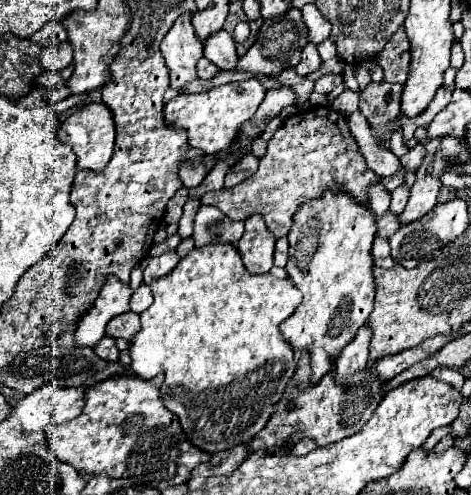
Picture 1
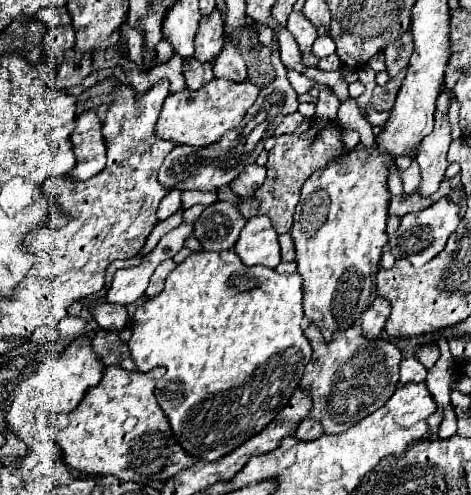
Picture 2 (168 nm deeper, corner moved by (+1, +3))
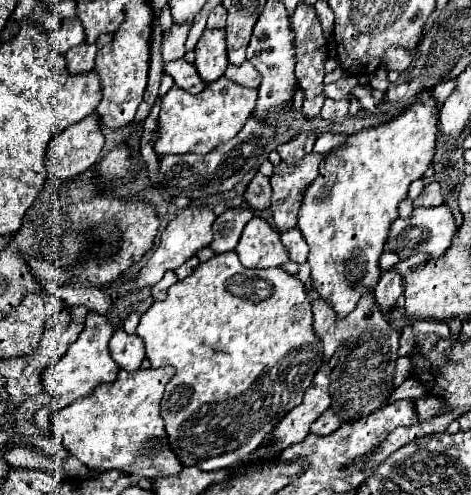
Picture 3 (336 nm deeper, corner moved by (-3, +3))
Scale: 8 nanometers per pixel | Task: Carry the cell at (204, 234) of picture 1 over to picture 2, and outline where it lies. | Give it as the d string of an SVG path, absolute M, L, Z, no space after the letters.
M215 202L207 206L193 224L193 234L201 242L203 250L227 250L237 242L245 222L247 220L235 204Z

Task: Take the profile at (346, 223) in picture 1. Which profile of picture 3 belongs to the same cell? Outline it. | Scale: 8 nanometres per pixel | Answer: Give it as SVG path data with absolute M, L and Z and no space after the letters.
M429 90L421 92L419 96L421 102L417 102L387 124L365 128L347 136L345 144L337 146L323 158L319 166L319 176L313 180L303 196L299 210L299 230L309 244L307 262L311 266L311 280L319 296L331 302L339 318L345 318L357 306L363 292L373 290L379 282L379 256L385 248L389 226L399 216L397 206L401 200L407 198L409 184L423 178L435 156L435 134L439 122L437 100L431 96Z

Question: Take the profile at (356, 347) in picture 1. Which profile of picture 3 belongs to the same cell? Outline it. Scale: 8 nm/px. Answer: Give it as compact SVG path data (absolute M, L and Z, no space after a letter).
M387 270L377 282L373 292L375 292L377 304L385 310L391 310L393 306L397 306L397 300L403 294L403 282L395 270Z

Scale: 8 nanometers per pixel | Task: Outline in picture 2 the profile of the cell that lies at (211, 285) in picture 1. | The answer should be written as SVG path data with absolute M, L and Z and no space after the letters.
M221 250L221 252L193 252L191 256L187 256L165 280L165 288L161 294L149 298L147 302L143 302L129 328L133 332L129 344L129 352L131 358L137 366L139 372L148 372L155 367L163 366L167 368L163 380L157 382L155 388L155 398L159 402L159 406L163 408L163 412L169 418L169 424L173 428L173 434L177 438L177 442L185 448L185 452L203 458L203 460L219 460L221 456L229 454L231 450L235 450L237 446L241 446L245 440L249 440L251 436L255 436L257 432L261 432L277 414L279 410L289 402L291 394L297 388L297 382L307 366L307 362L311 360L311 346L303 334L303 310L301 310L301 298L303 298L303 288L301 288L301 276L295 274L277 274L273 268L263 268L263 266L243 266L243 262L239 260L239 256L233 250Z

